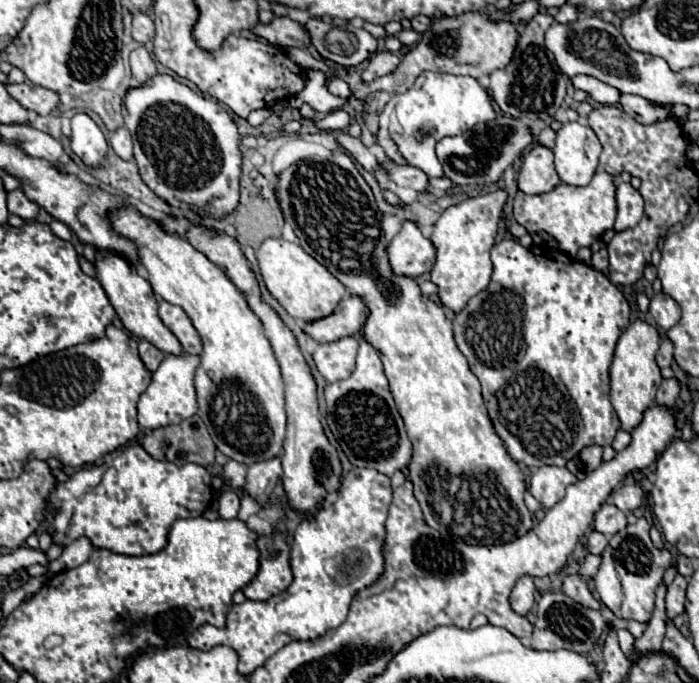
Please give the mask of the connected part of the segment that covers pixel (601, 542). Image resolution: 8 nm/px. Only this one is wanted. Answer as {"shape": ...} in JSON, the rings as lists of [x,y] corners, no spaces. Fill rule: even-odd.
{"shape":[[[592,530],[590,532],[590,536],[588,536],[588,552],[590,554],[596,554],[596,556],[600,556],[602,552],[604,552],[604,548],[608,546],[608,538],[604,536],[604,534],[600,534],[600,532],[596,532],[596,530]]]}

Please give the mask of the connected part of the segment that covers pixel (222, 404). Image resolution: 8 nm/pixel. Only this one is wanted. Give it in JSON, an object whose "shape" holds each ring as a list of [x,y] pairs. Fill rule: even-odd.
{"shape":[[[134,204],[112,210],[108,218],[116,234],[138,246],[138,260],[148,270],[154,294],[180,306],[202,338],[204,352],[194,376],[200,406],[198,416],[212,434],[216,448],[244,464],[278,456],[286,432],[284,380],[260,318],[204,252],[192,248],[186,238],[166,232],[156,218],[142,214]]]}

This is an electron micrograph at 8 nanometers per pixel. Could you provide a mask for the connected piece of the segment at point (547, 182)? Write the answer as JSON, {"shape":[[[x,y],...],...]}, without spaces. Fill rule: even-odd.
{"shape":[[[534,146],[526,156],[518,174],[518,188],[524,194],[536,196],[550,192],[560,184],[560,176],[554,170],[554,154],[544,146]]]}

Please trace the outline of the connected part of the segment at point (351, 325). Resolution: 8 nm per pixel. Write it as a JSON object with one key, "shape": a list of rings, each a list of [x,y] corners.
{"shape":[[[350,296],[350,298],[342,300],[340,304],[344,304],[344,306],[340,306],[330,316],[314,320],[314,322],[306,322],[302,326],[304,334],[316,342],[334,342],[342,336],[354,336],[356,332],[360,332],[360,328],[368,316],[366,304],[356,296]]]}

